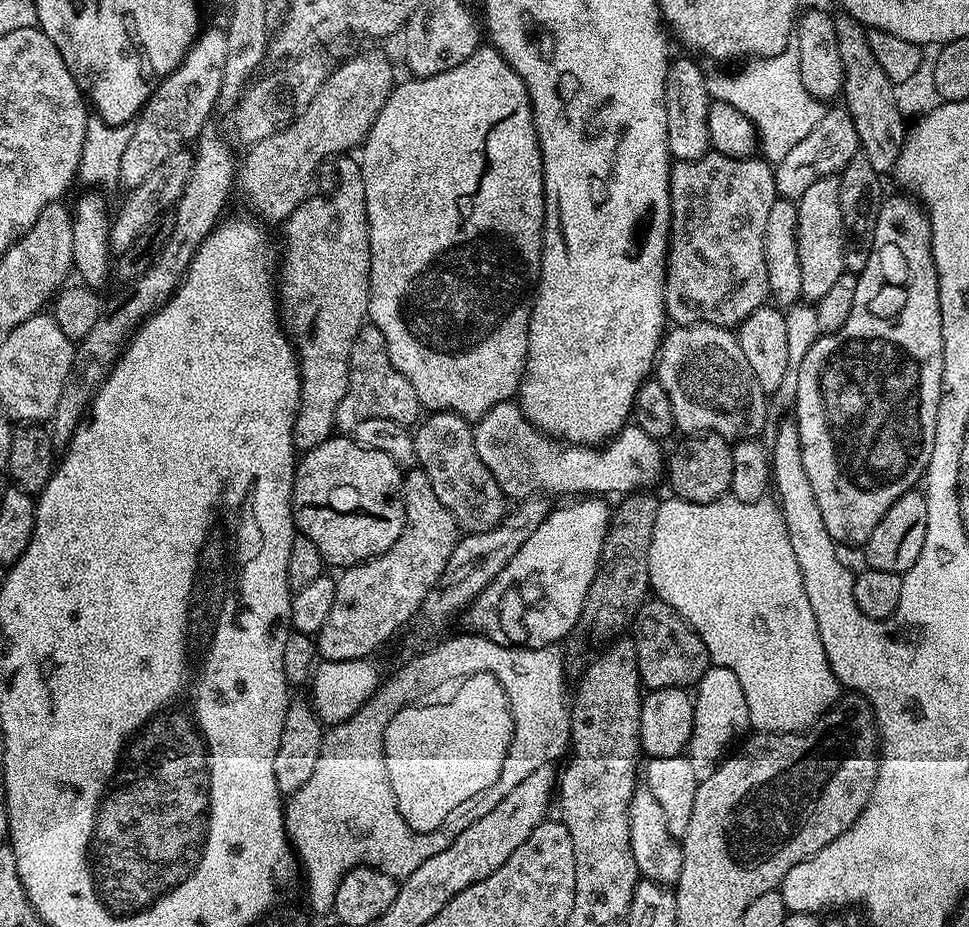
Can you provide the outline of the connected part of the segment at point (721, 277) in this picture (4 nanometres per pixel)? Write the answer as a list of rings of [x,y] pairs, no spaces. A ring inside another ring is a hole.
[[[709,150],[697,160],[673,163],[670,170],[672,235],[668,238],[668,273],[664,279],[664,310],[673,325],[712,323],[732,330],[750,318],[754,310],[765,307],[769,299],[764,245],[766,218],[777,198],[775,167],[755,155],[730,158]]]

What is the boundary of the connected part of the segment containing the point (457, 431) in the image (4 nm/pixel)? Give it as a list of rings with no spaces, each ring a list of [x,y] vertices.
[[[428,412],[412,432],[417,465],[430,478],[434,494],[450,510],[457,529],[465,533],[484,532],[499,524],[506,515],[504,491],[494,482],[494,474],[482,466],[474,446],[474,428],[464,417],[453,412]]]

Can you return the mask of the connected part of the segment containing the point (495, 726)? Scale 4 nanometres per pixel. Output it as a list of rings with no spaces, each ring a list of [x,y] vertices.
[[[475,672],[466,678],[460,696],[450,706],[410,710],[394,716],[383,738],[384,761],[403,821],[416,832],[439,831],[456,808],[482,796],[501,776],[502,762],[513,738],[513,716],[505,688],[492,674]]]

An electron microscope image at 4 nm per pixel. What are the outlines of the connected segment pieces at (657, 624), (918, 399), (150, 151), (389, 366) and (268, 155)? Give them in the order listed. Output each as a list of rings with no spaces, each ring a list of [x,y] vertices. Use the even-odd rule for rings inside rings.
[[[649,598],[640,607],[634,621],[634,639],[640,683],[645,689],[691,689],[710,667],[708,651],[702,638],[672,607],[661,600]]]
[[[899,194],[879,205],[876,222],[872,225],[872,249],[866,266],[856,276],[858,290],[854,290],[854,306],[850,310],[850,318],[846,318],[846,326],[837,332],[825,332],[816,339],[814,346],[806,353],[798,375],[797,400],[794,407],[794,419],[800,435],[802,450],[802,466],[806,466],[806,478],[810,478],[810,486],[814,486],[814,498],[818,498],[818,510],[822,510],[822,522],[826,522],[826,530],[837,542],[849,540],[856,546],[863,545],[868,535],[882,522],[884,515],[907,492],[913,491],[916,484],[925,479],[928,463],[934,450],[934,434],[936,419],[940,405],[940,393],[944,387],[944,343],[942,342],[942,314],[940,313],[940,287],[936,263],[932,253],[932,231],[927,212],[911,195]]]
[[[208,28],[203,29],[202,34],[197,35],[196,41],[192,43],[184,60],[174,71],[168,73],[153,87],[152,99],[140,109],[130,128],[130,142],[126,142],[126,154],[122,154],[122,170],[120,171],[120,184],[125,189],[136,188],[146,177],[151,174],[170,154],[181,151],[185,147],[184,140],[195,141],[205,124],[213,119],[212,107],[217,107],[220,99],[220,86],[222,84],[222,66],[226,66],[226,38],[225,29]]]
[[[371,322],[365,323],[358,330],[358,338],[354,338],[354,346],[350,350],[350,374],[346,394],[342,394],[342,402],[338,402],[335,431],[340,434],[351,434],[358,425],[370,418],[390,418],[390,422],[398,422],[412,426],[421,419],[422,409],[418,402],[418,394],[414,394],[414,386],[394,370],[394,362],[390,362],[390,354],[386,354],[386,338],[382,338],[382,330],[378,330]]]
[[[360,52],[357,56],[350,57],[345,64],[337,63],[326,78],[326,82],[316,90],[308,109],[294,122],[290,122],[286,130],[278,134],[270,134],[270,138],[262,138],[262,142],[251,145],[245,151],[248,153],[239,161],[234,188],[237,193],[241,192],[244,195],[249,210],[253,212],[249,213],[268,226],[276,223],[279,225],[287,220],[299,204],[309,199],[313,191],[312,179],[315,178],[320,163],[327,156],[336,158],[341,154],[351,153],[363,145],[374,118],[378,118],[378,110],[386,106],[386,98],[393,87],[392,64],[380,52]]]

